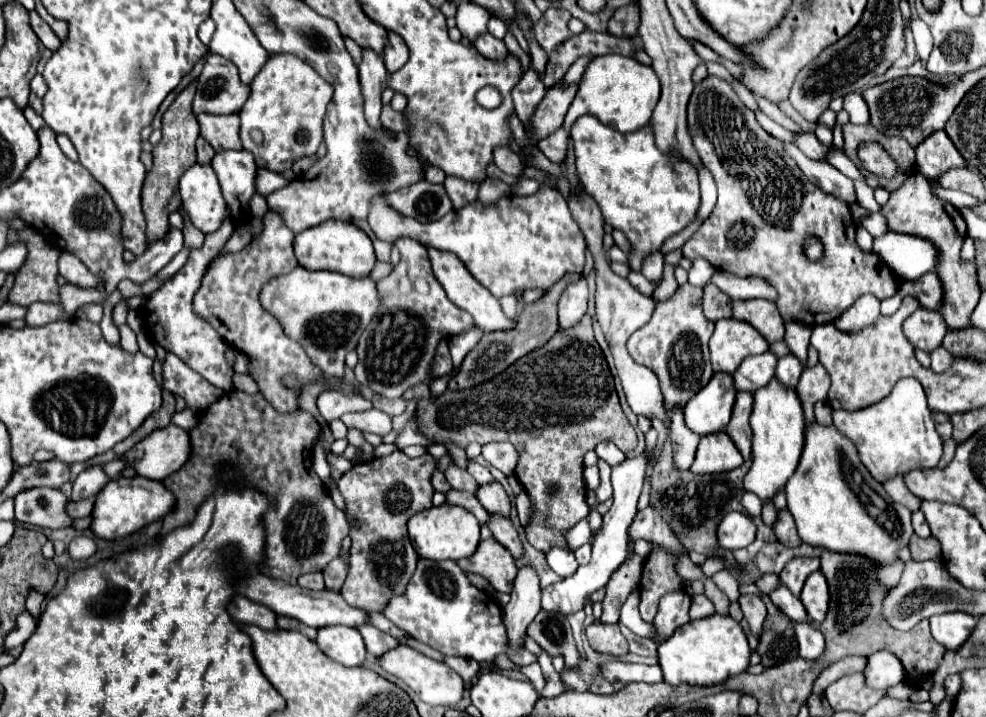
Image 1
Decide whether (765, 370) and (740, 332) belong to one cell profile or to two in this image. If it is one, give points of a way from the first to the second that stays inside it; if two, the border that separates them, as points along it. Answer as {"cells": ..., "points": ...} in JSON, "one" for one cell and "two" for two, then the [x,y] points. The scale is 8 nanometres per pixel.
{"cells":"two","points":[[733,375],[743,363],[743,360],[762,354],[769,349]]}

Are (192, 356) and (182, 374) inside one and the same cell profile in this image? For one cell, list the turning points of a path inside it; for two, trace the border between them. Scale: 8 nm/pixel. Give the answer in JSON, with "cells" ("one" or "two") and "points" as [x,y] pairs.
{"cells":"two","points":[[167,352],[176,354],[189,368],[195,369],[195,372],[203,376],[207,382],[214,384],[217,388],[223,390],[224,393]]}

